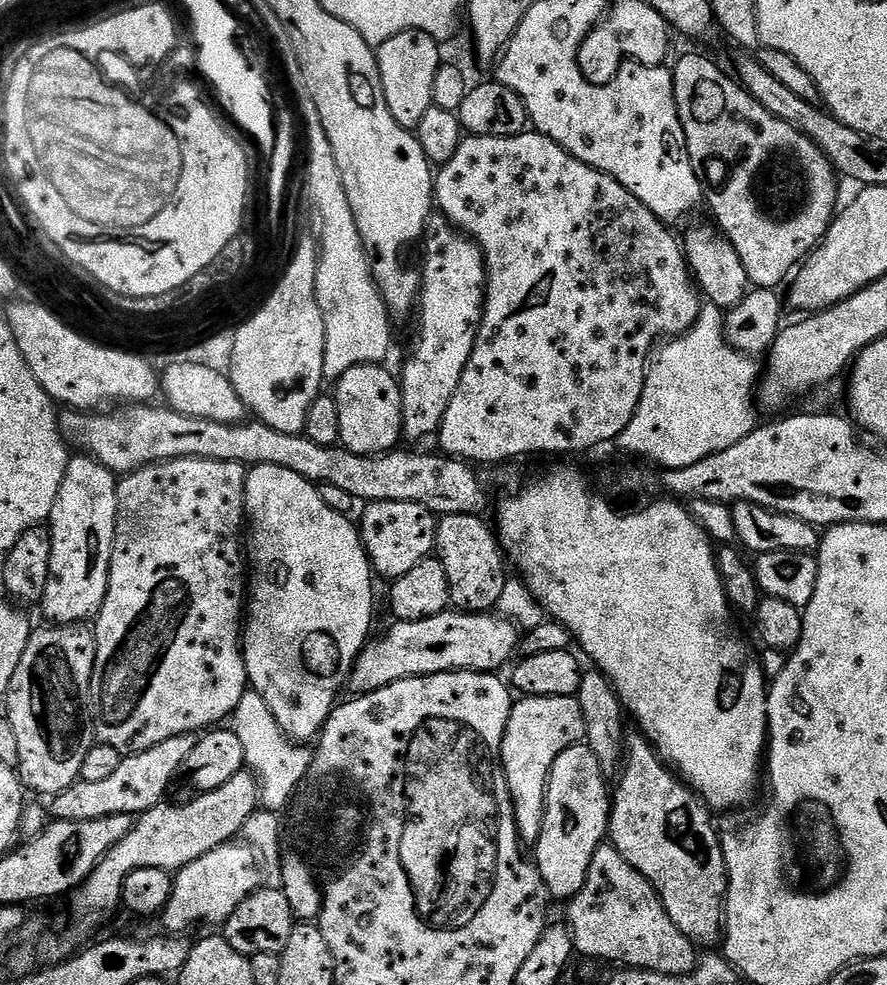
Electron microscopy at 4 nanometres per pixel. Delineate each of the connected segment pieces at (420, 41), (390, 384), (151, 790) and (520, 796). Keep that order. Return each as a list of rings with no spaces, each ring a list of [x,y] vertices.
[[[402,30],[394,38],[386,38],[376,49],[376,61],[382,78],[382,94],[386,94],[386,106],[394,114],[394,122],[409,130],[416,130],[426,110],[433,106],[434,78],[442,65],[441,41],[422,30]]]
[[[378,364],[354,366],[354,370],[346,370],[334,384],[341,427],[340,444],[359,456],[381,456],[383,452],[393,451],[404,436],[400,381],[386,369]]]
[[[175,736],[166,738],[166,742],[158,742],[158,746],[150,746],[150,750],[128,754],[123,757],[117,772],[102,782],[86,782],[77,780],[65,792],[51,797],[50,812],[55,819],[70,822],[86,822],[90,818],[106,818],[114,814],[143,814],[149,812],[154,805],[161,803],[180,767],[185,767],[190,758],[190,750],[194,750],[197,737]]]
[[[526,696],[513,703],[500,757],[512,795],[516,829],[525,845],[535,845],[542,834],[548,779],[558,754],[584,739],[582,706],[575,696]]]

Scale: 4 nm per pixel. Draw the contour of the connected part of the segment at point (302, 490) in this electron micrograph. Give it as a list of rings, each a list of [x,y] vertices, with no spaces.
[[[269,464],[249,467],[247,473],[244,511],[246,513],[246,556],[250,561],[250,583],[246,588],[246,623],[242,628],[246,674],[251,691],[262,694],[262,698],[266,698],[266,706],[270,706],[270,714],[274,714],[274,718],[285,736],[293,742],[312,742],[319,737],[321,728],[328,721],[328,715],[332,713],[332,709],[338,703],[336,695],[339,694],[340,688],[342,692],[347,685],[356,659],[360,657],[360,651],[373,635],[372,580],[374,581],[374,573],[372,563],[368,560],[368,552],[360,537],[359,527],[353,521],[351,524],[345,513],[330,510],[330,506],[326,506],[326,502],[322,502],[319,487],[306,478],[302,478],[302,474],[294,474],[294,470],[286,470],[282,466],[270,466]]]

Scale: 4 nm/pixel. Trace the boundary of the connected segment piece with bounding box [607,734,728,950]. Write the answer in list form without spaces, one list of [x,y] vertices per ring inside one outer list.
[[[635,735],[627,737],[622,775],[615,781],[617,784],[614,784],[611,793],[612,814],[608,818],[607,839],[618,850],[618,854],[622,854],[622,858],[626,858],[626,862],[630,862],[630,866],[642,874],[642,878],[651,882],[660,895],[666,914],[670,914],[670,922],[674,922],[674,926],[678,926],[678,930],[682,930],[682,934],[686,934],[686,938],[690,938],[701,949],[715,949],[712,947],[721,943],[726,919],[728,871],[718,828],[712,825],[713,813],[675,771],[660,759],[659,752],[643,735]]]

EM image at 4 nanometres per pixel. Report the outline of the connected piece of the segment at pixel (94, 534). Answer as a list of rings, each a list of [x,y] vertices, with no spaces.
[[[76,455],[68,461],[62,490],[58,490],[54,510],[46,521],[52,533],[50,578],[39,607],[44,608],[44,616],[48,619],[45,621],[52,624],[84,624],[100,615],[108,589],[112,543],[116,537],[117,473],[102,466],[93,456]]]

